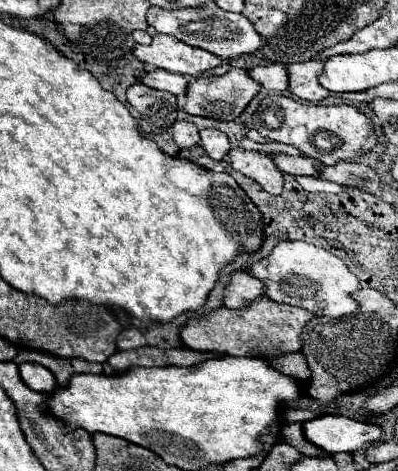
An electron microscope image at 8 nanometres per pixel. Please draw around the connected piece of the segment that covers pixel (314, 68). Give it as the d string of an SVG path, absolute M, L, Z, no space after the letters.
M305 61L305 63L291 63L287 65L289 73L289 91L303 101L315 103L327 99L331 93L323 89L317 81L317 75L323 71L323 61Z

